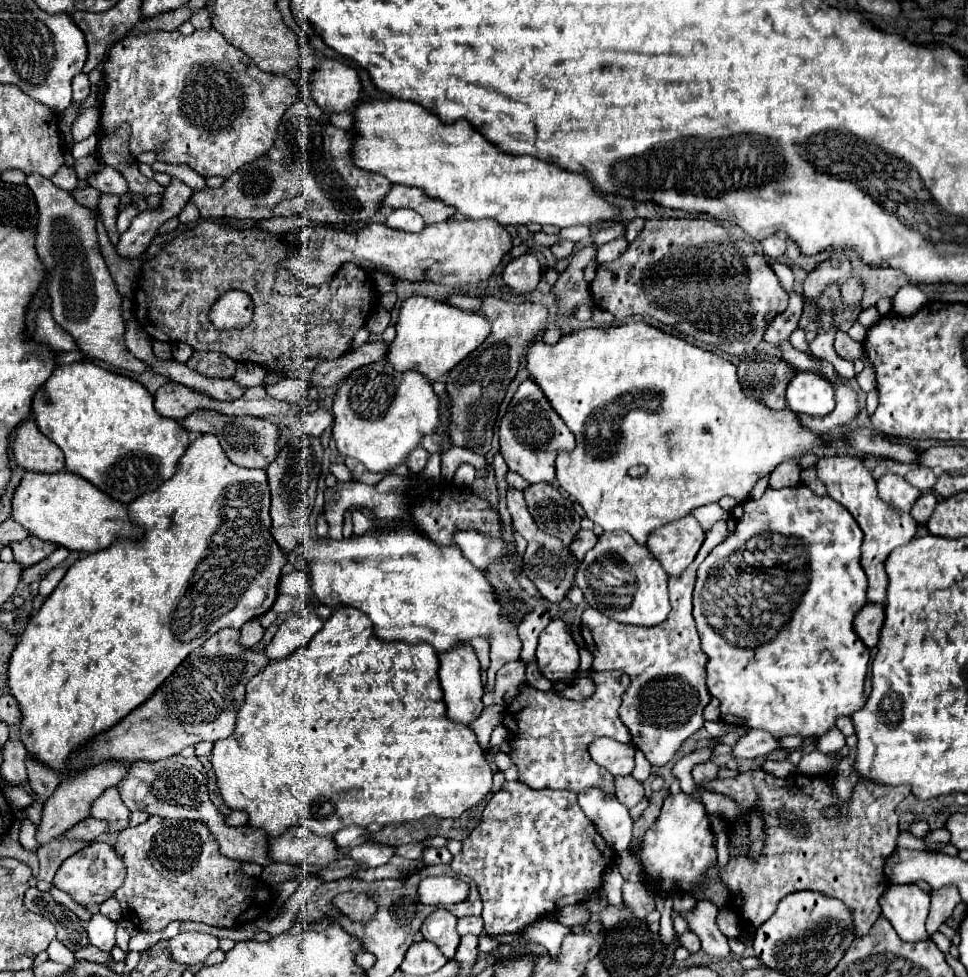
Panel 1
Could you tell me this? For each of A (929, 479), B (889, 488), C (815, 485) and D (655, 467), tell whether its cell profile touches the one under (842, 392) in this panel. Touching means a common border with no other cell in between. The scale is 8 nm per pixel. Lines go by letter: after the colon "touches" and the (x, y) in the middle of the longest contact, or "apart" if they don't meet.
A: apart
B: apart
C: apart
D: touches (807, 427)

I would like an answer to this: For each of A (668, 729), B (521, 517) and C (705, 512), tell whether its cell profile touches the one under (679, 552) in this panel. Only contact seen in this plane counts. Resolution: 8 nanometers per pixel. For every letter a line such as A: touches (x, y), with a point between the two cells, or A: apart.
A: touches (692, 561)
B: apart
C: touches (698, 522)

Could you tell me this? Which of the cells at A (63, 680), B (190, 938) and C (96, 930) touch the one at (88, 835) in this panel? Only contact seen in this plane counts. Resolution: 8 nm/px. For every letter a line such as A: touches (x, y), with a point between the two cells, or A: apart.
A: apart
B: apart
C: apart

